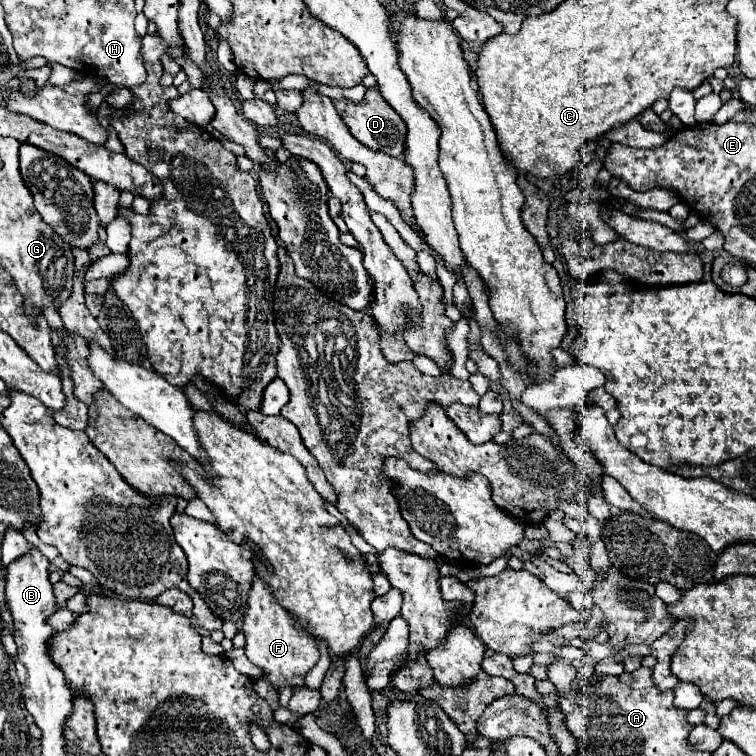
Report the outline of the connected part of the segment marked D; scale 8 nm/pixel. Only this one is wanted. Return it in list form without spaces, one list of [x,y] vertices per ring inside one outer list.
[[[368,90],[362,102],[346,102],[340,108],[340,102],[334,100],[334,106],[338,110],[338,114],[342,116],[342,120],[346,122],[346,126],[350,128],[352,136],[356,140],[360,140],[364,146],[378,150],[378,152],[386,152],[390,156],[402,156],[406,150],[406,124],[404,120],[394,112],[394,108],[390,108],[390,104],[380,96],[378,90]]]

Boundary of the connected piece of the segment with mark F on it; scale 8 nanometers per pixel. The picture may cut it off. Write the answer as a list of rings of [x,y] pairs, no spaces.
[[[256,576],[252,590],[250,590],[250,598],[248,598],[248,614],[244,618],[244,626],[242,632],[246,636],[246,656],[248,660],[262,668],[264,678],[270,682],[270,686],[274,690],[280,690],[284,686],[298,690],[304,688],[306,682],[306,674],[314,668],[314,664],[320,658],[320,652],[314,644],[314,640],[306,640],[306,636],[302,636],[302,632],[294,632],[294,628],[290,628],[290,616],[286,616],[286,612],[282,612],[282,608],[278,608],[278,602],[274,600],[274,596],[270,596],[270,588],[266,588],[266,584]]]

